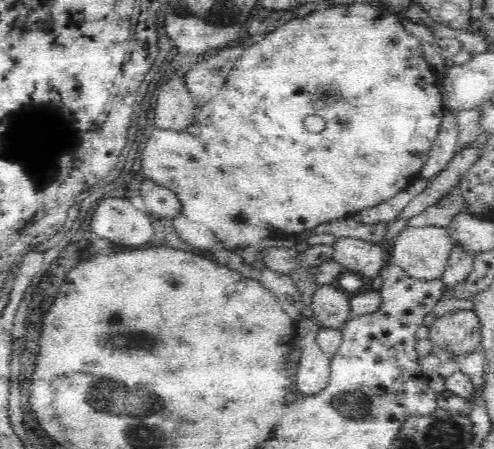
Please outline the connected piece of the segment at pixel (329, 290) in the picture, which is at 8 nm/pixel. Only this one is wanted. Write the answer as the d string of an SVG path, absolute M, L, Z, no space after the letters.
M322 284L314 290L310 307L317 323L323 328L338 328L341 329L348 318L350 312L351 295L340 289L336 284Z

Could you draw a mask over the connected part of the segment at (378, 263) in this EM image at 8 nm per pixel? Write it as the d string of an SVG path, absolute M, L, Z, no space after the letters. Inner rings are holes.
M314 234L307 240L310 245L332 245L332 258L344 270L379 281L385 259L381 243L370 244L354 237L336 238L332 234Z

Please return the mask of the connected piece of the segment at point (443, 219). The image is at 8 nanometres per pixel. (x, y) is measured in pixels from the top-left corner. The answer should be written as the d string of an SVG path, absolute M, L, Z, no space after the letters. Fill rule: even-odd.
M457 190L452 192L432 206L428 206L420 214L409 218L407 226L436 225L447 228L452 224L458 213L468 211L465 198Z

